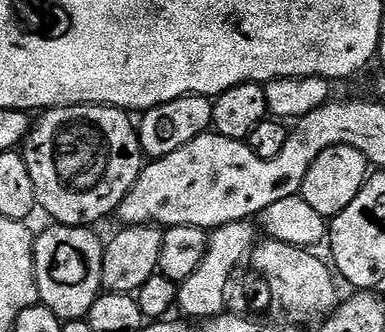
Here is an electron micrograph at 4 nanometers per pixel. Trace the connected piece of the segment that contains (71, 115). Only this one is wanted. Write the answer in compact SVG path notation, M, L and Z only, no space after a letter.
M70 104L67 108L48 108L41 113L42 121L35 123L30 129L29 136L21 145L20 151L24 162L28 166L28 174L32 174L32 186L34 187L34 198L39 209L42 208L51 216L51 221L59 225L80 228L83 226L94 226L97 220L102 220L106 215L117 213L122 199L132 190L132 186L138 180L138 175L144 167L142 147L138 141L138 130L135 121L129 120L127 113L121 108L112 108L109 104Z

